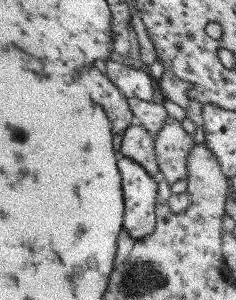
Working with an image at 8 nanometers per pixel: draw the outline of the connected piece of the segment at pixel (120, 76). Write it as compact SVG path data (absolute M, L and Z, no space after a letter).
M105 60L107 77L117 86L117 89L126 97L134 97L145 101L161 100L159 87L154 79L150 78L148 69L137 69L131 64Z

